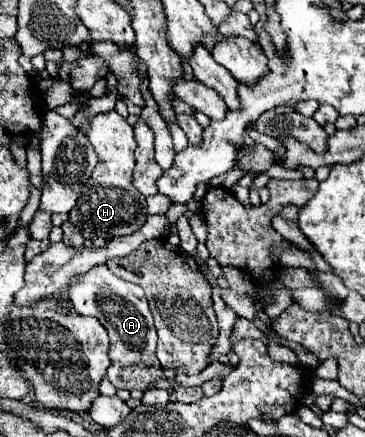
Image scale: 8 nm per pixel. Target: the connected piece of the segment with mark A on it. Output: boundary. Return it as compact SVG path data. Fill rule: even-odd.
M106 265L92 267L82 275L82 281L70 287L70 299L80 315L94 315L110 335L110 359L108 379L116 389L140 389L154 387L156 381L166 379L164 369L156 359L156 327L150 313L144 289L140 285L122 281Z

